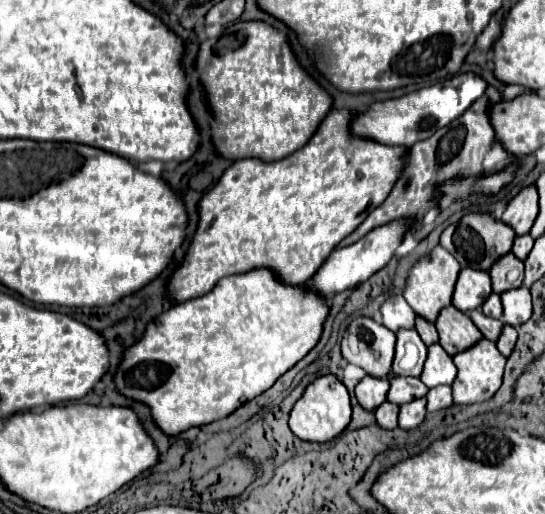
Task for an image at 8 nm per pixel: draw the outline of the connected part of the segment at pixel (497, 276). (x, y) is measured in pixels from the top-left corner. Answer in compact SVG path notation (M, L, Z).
M506 254L502 256L490 270L492 276L492 290L496 294L504 294L508 290L520 288L524 282L524 264L516 260L516 256Z

